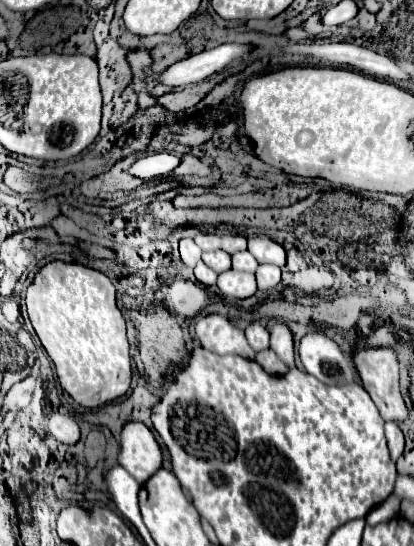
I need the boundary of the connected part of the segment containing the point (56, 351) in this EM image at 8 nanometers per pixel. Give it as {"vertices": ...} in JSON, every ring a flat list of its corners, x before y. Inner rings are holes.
{"vertices":[[51,261,27,287,27,313,41,345,55,363,61,387,79,405,99,407,127,393,131,361,125,319,107,275,79,263]]}

